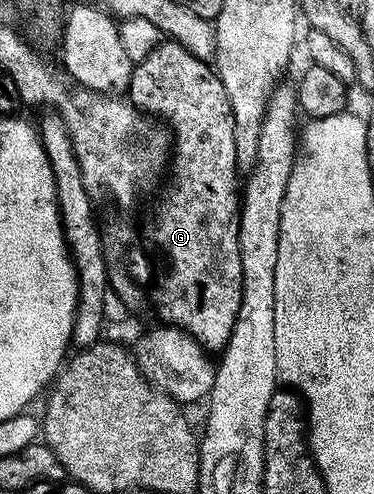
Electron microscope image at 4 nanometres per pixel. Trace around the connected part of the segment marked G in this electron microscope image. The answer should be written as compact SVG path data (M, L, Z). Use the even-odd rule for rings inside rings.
M161 42L156 46L144 60L138 61L131 69L131 87L129 89L129 99L140 112L151 118L158 118L166 124L173 133L173 155L169 165L169 180L171 176L171 185L167 188L167 193L159 200L159 209L155 212L155 221L151 224L147 236L151 239L151 244L155 247L155 289L150 289L149 304L160 316L164 325L171 325L175 328L181 328L188 332L202 344L203 348L212 350L223 350L230 342L230 336L233 334L234 324L237 322L238 312L242 304L242 262L241 250L239 249L239 215L241 205L241 169L237 162L236 135L234 133L234 114L229 102L229 95L225 92L225 86L222 85L221 78L216 70L208 61L197 58L189 54L178 42Z

